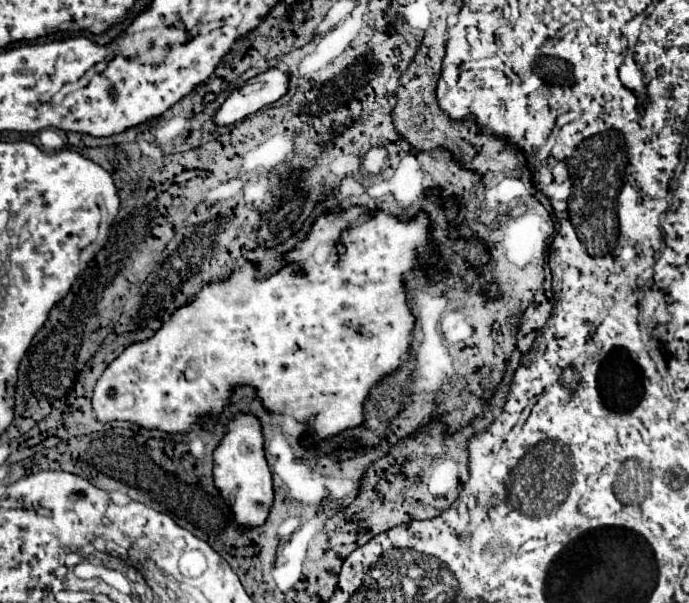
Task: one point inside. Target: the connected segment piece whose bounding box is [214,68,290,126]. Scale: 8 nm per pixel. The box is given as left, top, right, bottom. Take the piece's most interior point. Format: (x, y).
(266, 88)

